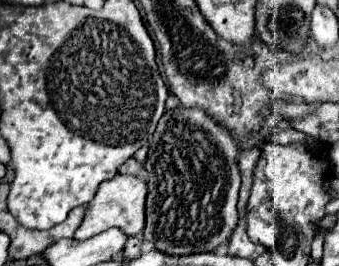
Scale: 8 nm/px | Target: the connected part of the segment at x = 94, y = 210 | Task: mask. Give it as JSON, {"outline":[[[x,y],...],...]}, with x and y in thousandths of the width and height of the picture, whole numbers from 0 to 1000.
{"outline":[[[345,654],[333,677],[298,692],[280,752],[257,767],[251,820],[245,820],[245,835],[227,857],[215,895],[221,902],[257,902],[257,895],[292,880],[316,857],[351,857],[369,887],[410,880],[428,850],[428,737],[434,737],[434,707],[428,707],[422,677],[410,677],[404,662]]]}

